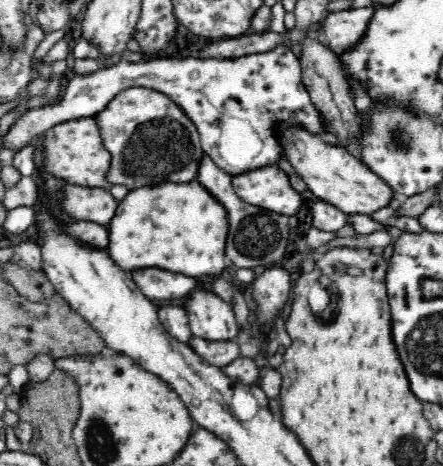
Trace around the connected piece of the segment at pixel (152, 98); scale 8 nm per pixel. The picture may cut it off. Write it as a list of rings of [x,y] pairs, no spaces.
[[[140,85],[124,88],[100,112],[96,112],[92,119],[96,121],[101,143],[109,154],[109,168],[104,174],[106,188],[110,184],[136,190],[156,184],[188,184],[198,181],[200,166],[206,155],[201,148],[199,132],[182,109],[170,102],[165,94]]]

